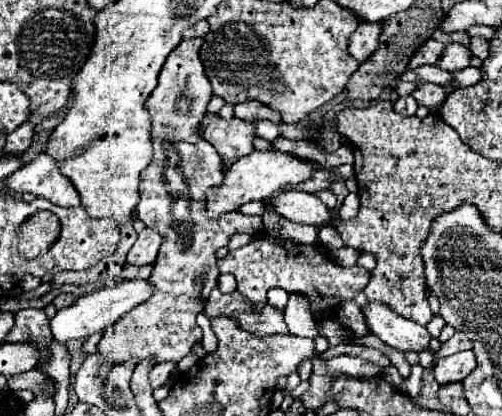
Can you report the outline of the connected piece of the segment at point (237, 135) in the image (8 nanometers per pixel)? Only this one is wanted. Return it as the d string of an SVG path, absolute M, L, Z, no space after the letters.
M213 118L205 130L203 138L211 142L219 156L223 158L223 164L233 164L241 156L247 156L253 152L253 134L255 124L247 124L245 120L223 120Z

